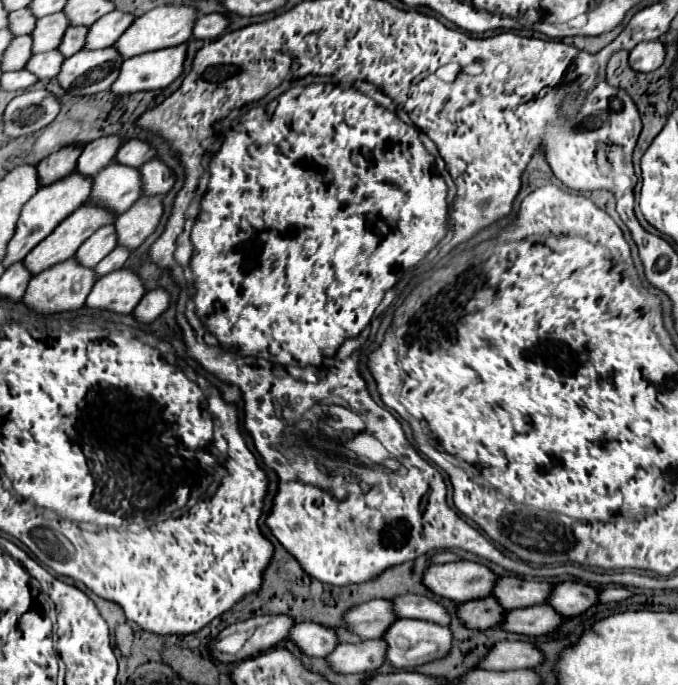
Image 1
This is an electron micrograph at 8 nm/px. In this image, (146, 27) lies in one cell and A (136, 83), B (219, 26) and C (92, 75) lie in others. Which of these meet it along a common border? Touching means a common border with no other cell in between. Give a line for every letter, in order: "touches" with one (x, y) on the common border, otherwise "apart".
A: touches (155, 49)
B: touches (194, 24)
C: touches (118, 52)

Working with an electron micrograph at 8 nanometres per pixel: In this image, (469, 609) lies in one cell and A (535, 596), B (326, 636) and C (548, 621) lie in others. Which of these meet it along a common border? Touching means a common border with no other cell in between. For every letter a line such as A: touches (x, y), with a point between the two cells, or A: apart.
A: touches (499, 603)
B: apart
C: touches (501, 620)

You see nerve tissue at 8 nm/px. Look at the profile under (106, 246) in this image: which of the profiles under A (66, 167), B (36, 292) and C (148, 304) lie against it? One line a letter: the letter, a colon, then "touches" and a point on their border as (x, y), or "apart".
A: apart
B: touches (82, 263)
C: apart

